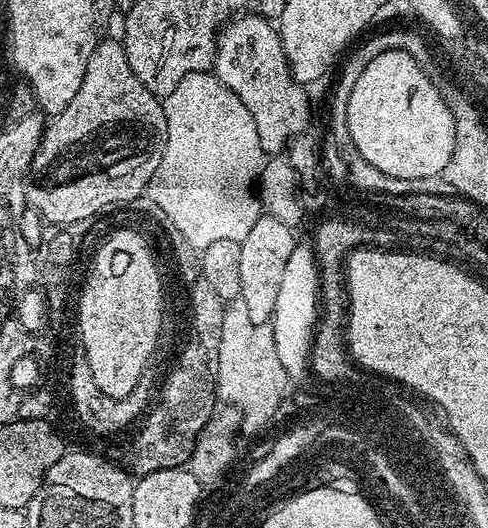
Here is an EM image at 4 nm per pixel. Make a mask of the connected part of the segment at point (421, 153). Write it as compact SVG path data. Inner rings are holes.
M389 51L380 53L380 57L372 57L368 65L364 65L364 73L360 73L360 78L356 80L356 85L352 89L352 97L348 97L348 109L344 116L344 129L352 133L352 141L356 141L356 149L360 149L360 157L372 165L379 176L387 175L389 178L435 178L441 176L444 165L448 165L448 157L452 157L452 145L456 145L456 125L448 105L442 99L442 92L438 90L436 84L426 76L426 71L416 65L416 61L408 53L403 51Z

